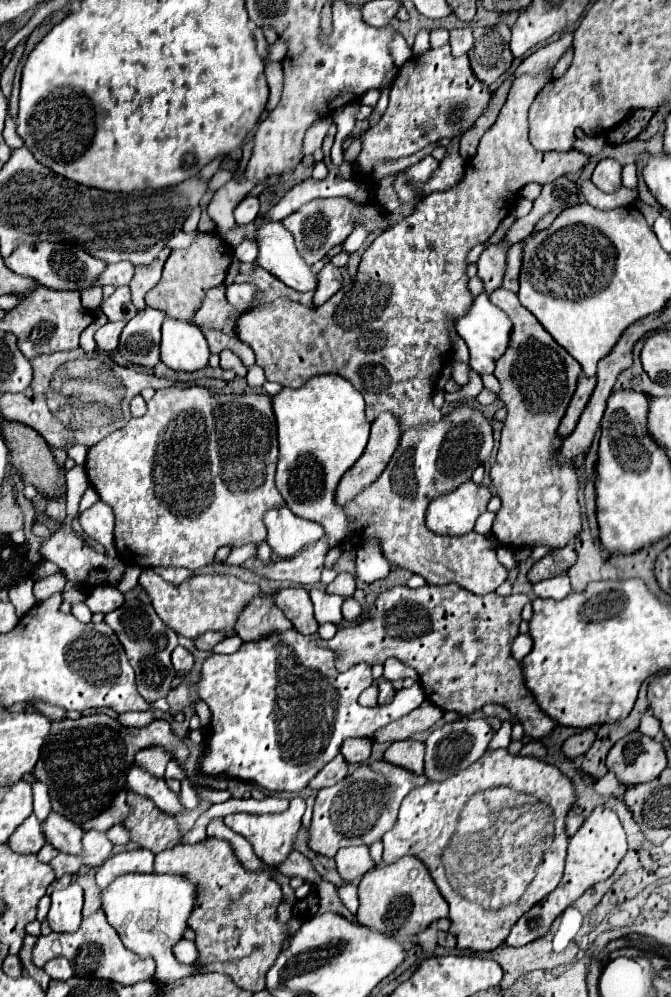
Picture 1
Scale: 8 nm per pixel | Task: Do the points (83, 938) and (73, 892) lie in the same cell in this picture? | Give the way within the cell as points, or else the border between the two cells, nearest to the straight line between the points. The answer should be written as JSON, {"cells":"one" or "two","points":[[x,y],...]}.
{"cells":"two","points":[[53,932],[71,933],[77,931],[80,928],[83,919]]}

